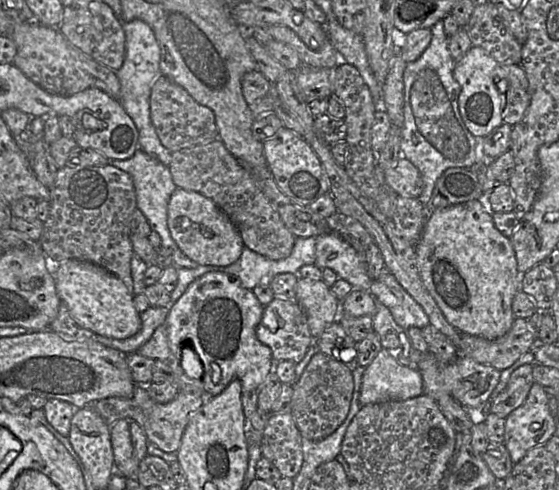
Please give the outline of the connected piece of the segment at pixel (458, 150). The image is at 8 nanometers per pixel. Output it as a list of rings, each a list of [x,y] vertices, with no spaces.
[[[442,20],[431,28],[432,38],[428,47],[415,61],[406,65],[404,82],[404,122],[401,129],[400,153],[419,171],[423,180],[423,189],[417,197],[426,209],[431,209],[431,197],[435,184],[443,172],[449,168],[470,168],[480,158],[480,142],[484,137],[473,136],[466,128],[458,109],[460,84],[453,76],[455,61],[449,51],[448,37],[444,31]]]

